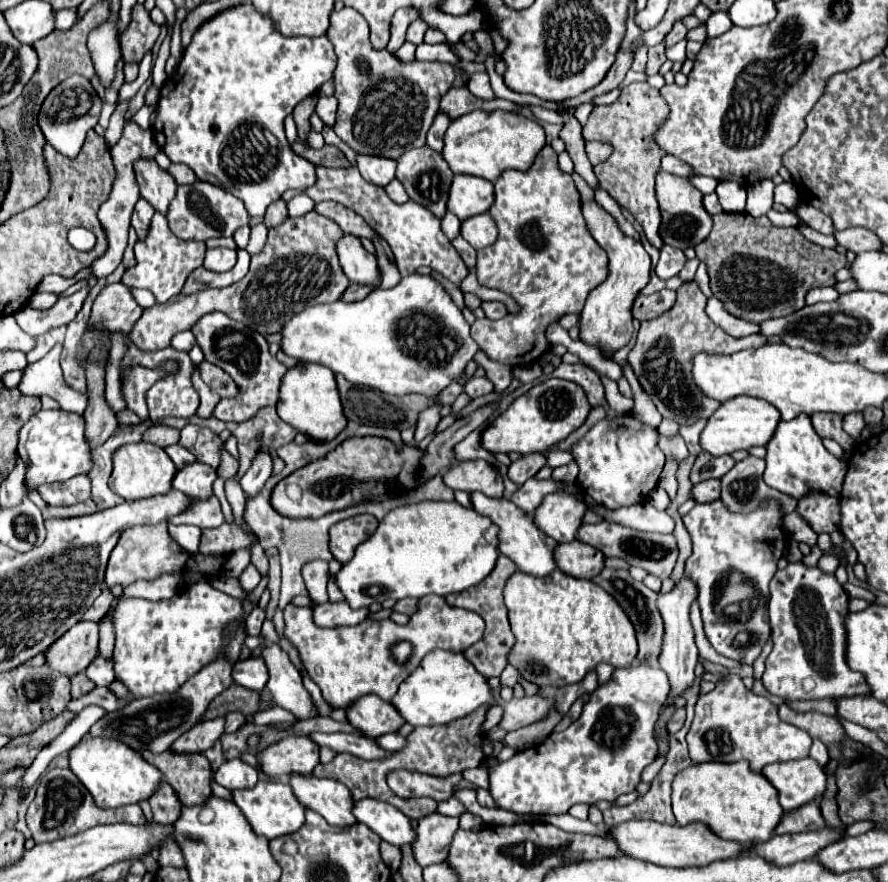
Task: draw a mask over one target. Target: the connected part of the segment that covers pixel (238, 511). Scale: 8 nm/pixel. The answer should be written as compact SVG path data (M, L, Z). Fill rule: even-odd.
M236 477L230 478L225 482L225 494L227 501L231 505L234 521L240 526L244 526L244 520L242 518L245 507L245 493L242 490Z

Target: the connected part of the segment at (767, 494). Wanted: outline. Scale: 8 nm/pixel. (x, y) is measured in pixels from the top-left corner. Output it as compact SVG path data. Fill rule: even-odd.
M748 456L742 462L736 462L736 466L724 474L722 478L722 500L732 512L750 512L756 510L756 506L764 498L776 498L784 510L784 514L790 514L796 510L796 498L788 498L780 494L778 490L772 490L764 480L764 462L762 458Z

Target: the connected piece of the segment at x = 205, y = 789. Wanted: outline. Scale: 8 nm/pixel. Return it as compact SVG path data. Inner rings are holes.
M168 748L162 754L144 750L142 756L164 774L164 780L174 788L182 804L196 806L212 794L210 762L204 754L172 754Z

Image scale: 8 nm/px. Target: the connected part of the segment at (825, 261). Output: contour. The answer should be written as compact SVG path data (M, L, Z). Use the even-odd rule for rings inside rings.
M730 212L714 214L712 220L714 220L714 228L710 236L704 242L700 242L694 250L698 260L702 260L708 266L712 294L736 318L760 324L762 320L768 320L768 318L788 316L806 304L806 294L812 288L834 286L836 284L834 272L848 266L844 254L808 242L798 232L798 228L776 228L770 224L768 218L752 218L748 214L730 214ZM778 304L780 304L780 312L768 312Z

